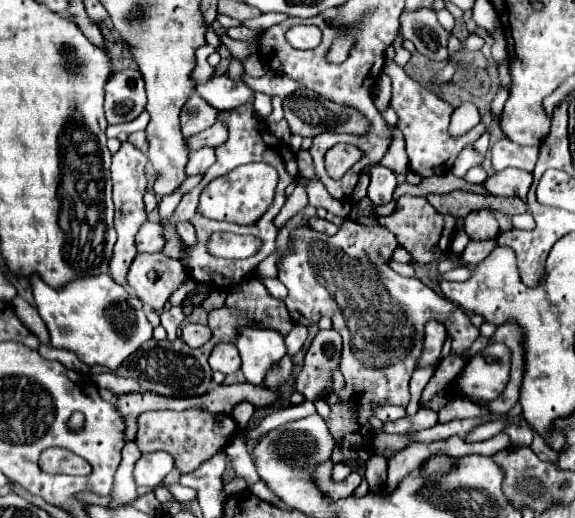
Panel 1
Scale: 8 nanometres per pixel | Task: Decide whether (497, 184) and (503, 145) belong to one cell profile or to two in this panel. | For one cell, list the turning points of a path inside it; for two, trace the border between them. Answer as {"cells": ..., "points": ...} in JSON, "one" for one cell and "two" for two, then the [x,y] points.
{"cells":"two","points":[[496,172],[503,171],[508,167],[515,167],[518,169],[523,169],[524,171],[533,172]]}

